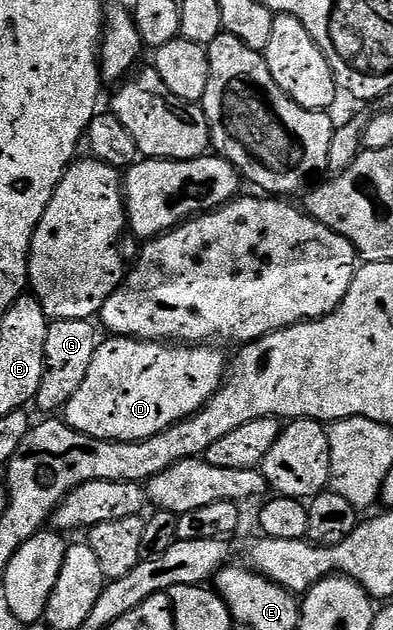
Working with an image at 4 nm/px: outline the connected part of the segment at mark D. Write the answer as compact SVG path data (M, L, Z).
M108 337L108 340L101 342L94 353L94 361L90 361L90 370L86 372L86 381L82 381L82 386L78 388L78 393L70 397L70 401L65 405L62 412L63 422L68 423L78 433L89 435L95 439L109 439L115 443L136 443L140 439L149 439L158 433L162 433L168 427L173 427L175 423L181 423L184 419L191 419L194 412L200 410L207 404L208 400L220 384L223 383L226 374L226 362L224 355L216 345L173 345L168 341L153 341L151 339L134 339L131 337Z

